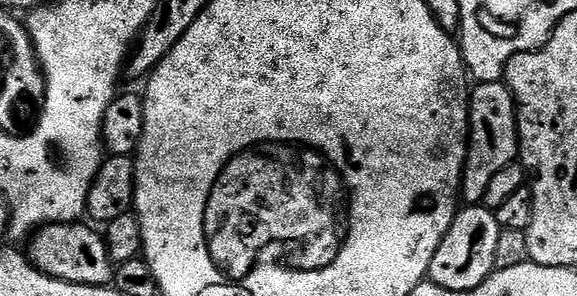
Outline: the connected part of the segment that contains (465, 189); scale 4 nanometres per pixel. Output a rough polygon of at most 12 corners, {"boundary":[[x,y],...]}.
{"boundary":[[503,80],[468,98],[465,206],[517,160],[516,100]]}

